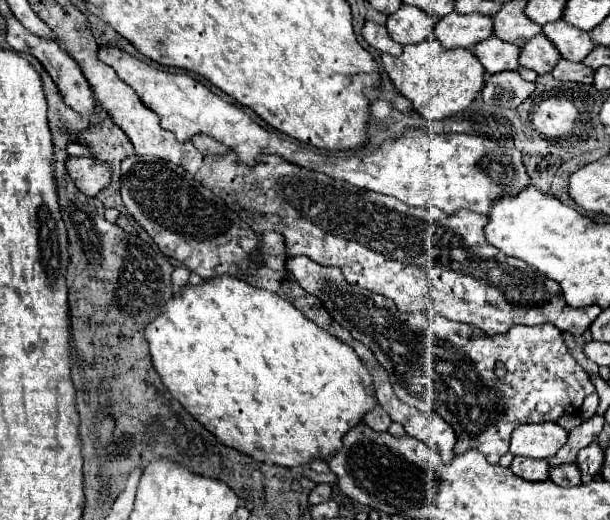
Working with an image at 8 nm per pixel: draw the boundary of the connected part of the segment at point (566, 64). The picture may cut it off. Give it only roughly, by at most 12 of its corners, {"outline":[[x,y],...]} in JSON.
{"outline":[[559,59],[551,75],[559,81],[593,83],[593,69]]}

